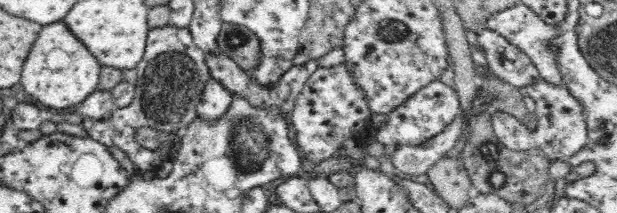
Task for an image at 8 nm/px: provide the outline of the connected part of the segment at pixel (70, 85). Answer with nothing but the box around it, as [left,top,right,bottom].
[22,23,100,109]

